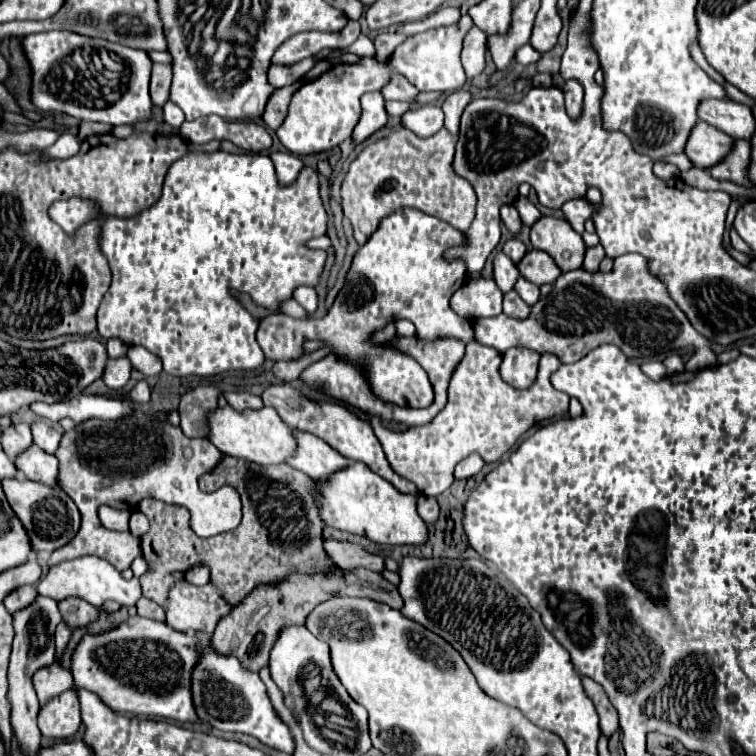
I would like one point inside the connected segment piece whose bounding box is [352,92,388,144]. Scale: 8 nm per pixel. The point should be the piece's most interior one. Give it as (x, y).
(374, 117)

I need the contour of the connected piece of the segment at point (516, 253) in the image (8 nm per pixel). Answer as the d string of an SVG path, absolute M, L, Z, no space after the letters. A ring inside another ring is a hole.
M512 238L504 244L504 254L514 262L514 264L520 264L520 260L526 256L526 246L518 240L518 238Z

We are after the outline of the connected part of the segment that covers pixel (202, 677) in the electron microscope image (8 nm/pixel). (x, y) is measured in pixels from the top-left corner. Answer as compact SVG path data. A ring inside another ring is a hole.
M198 634L202 644L202 660L198 662L198 668L194 668L194 680L192 680L192 696L194 706L200 716L200 720L206 720L210 726L226 732L240 732L250 734L258 738L262 744L288 752L294 752L294 740L290 732L286 730L286 724L276 716L266 686L262 684L258 674L246 672L240 662L234 656L222 656L216 654L210 648L210 638L206 634Z

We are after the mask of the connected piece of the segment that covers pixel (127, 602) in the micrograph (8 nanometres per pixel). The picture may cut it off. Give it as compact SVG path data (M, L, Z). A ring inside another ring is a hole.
M96 556L78 558L78 560L58 564L58 566L50 568L46 578L38 582L36 590L38 590L40 596L48 596L56 602L60 602L68 596L78 596L78 598L82 598L82 600L86 600L94 606L102 606L106 600L114 600L120 606L130 608L130 606L136 606L136 602L142 598L142 588L140 588L140 582L138 582L136 576L126 580L126 578L122 578L122 574L112 564L102 562Z

